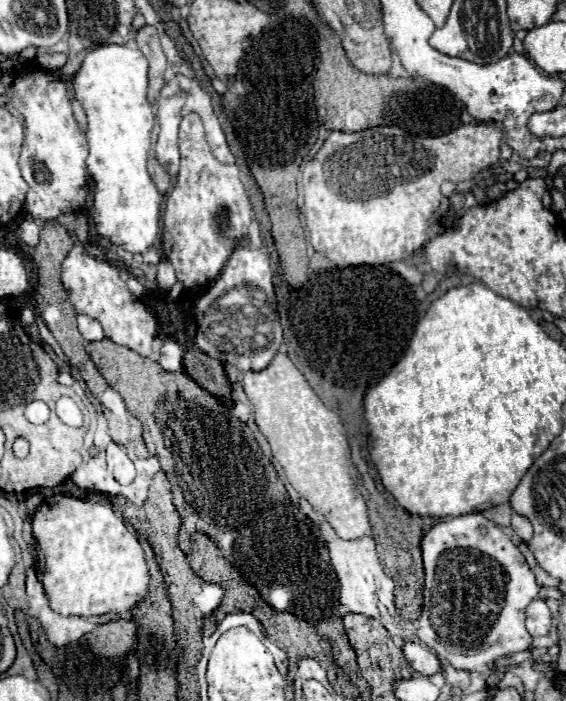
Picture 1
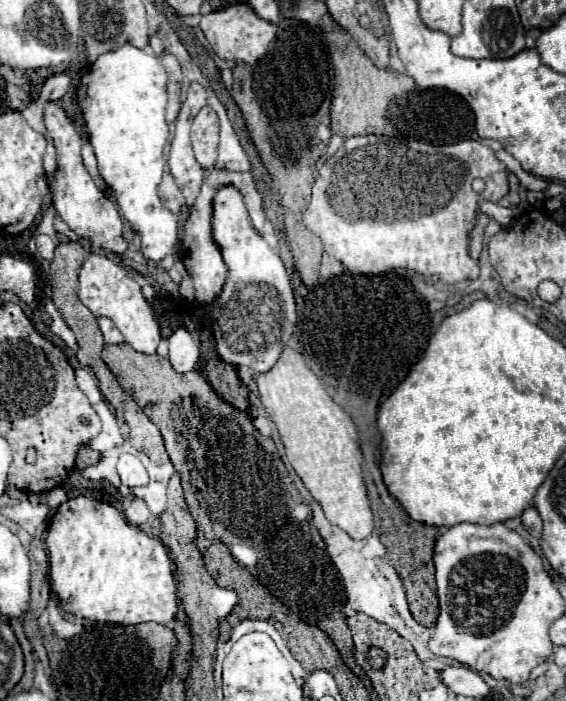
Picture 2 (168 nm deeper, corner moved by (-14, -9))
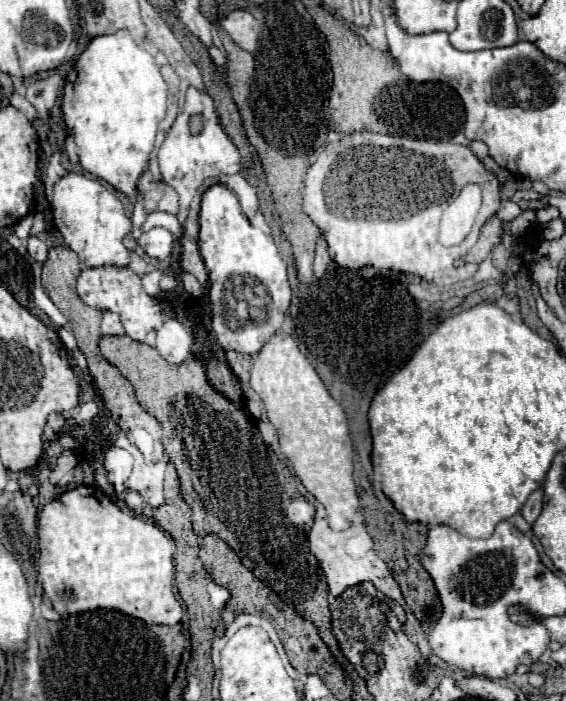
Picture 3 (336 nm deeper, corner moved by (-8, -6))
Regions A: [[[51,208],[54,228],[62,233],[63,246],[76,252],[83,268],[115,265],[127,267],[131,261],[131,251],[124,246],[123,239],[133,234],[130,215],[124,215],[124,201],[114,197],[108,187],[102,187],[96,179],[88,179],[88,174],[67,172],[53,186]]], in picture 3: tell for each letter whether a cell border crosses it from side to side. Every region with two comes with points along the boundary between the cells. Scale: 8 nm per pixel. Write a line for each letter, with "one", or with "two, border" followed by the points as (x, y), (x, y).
A: one

